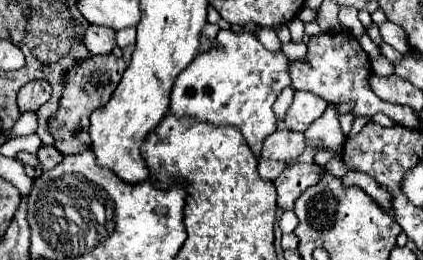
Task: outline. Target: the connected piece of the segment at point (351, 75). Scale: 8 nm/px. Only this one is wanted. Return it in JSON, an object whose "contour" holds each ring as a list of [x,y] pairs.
{"contour":[[[326,33],[316,35],[308,43],[308,55],[304,61],[292,61],[290,65],[292,87],[310,91],[326,99],[328,103],[354,103],[352,113],[354,117],[374,117],[382,107],[384,101],[372,93],[368,77],[372,75],[370,57],[362,49],[362,45],[350,37],[348,33]]]}

